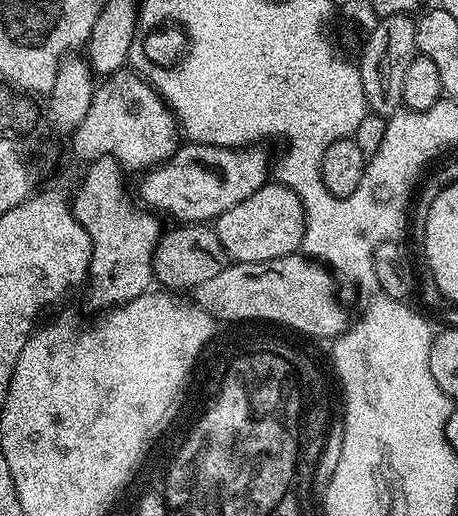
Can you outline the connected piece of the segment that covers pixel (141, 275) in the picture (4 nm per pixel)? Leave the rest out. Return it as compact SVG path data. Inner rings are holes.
M111 156L91 160L85 168L82 181L78 188L76 184L72 192L72 211L92 242L88 273L90 289L86 292L86 304L90 308L109 310L151 291L156 280L154 252L164 233L163 221L154 214L146 214L142 220L143 209L132 196L130 201L126 184L122 181L123 173L116 167L116 161Z

